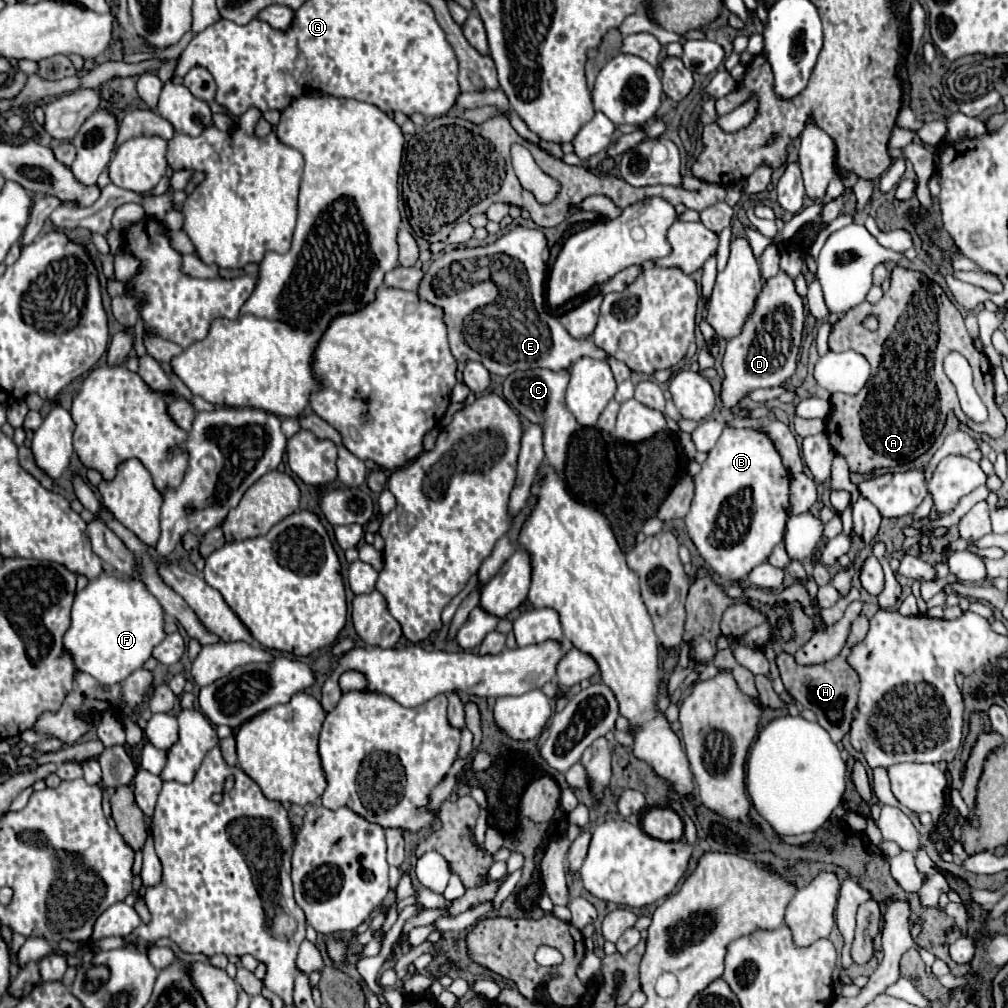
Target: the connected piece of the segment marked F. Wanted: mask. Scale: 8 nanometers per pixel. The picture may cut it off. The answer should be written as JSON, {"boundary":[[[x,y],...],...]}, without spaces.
{"boundary":[[[103,570],[81,592],[71,608],[71,628],[63,642],[73,654],[77,670],[91,674],[97,682],[113,686],[141,668],[153,648],[165,638],[165,612],[157,598],[137,578],[119,576],[115,570]]]}

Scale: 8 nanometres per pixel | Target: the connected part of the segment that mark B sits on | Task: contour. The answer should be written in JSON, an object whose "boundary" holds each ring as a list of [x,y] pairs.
{"boundary":[[[725,426],[715,448],[701,464],[695,480],[695,496],[685,516],[685,526],[691,542],[707,566],[721,578],[741,582],[755,566],[765,564],[773,548],[783,540],[785,522],[789,516],[789,472],[785,470],[773,442],[749,428]]]}

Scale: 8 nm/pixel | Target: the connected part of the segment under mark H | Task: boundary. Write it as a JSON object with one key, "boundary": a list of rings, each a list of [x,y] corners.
{"boundary":[[[861,614],[853,624],[851,624],[851,634],[847,640],[847,646],[843,650],[843,654],[839,654],[835,660],[825,662],[825,664],[815,664],[815,666],[799,666],[795,664],[793,656],[781,652],[777,656],[777,666],[781,672],[781,680],[785,684],[785,690],[795,698],[795,702],[803,708],[809,708],[817,714],[817,722],[823,730],[827,730],[827,734],[831,736],[831,740],[835,744],[839,744],[851,728],[853,722],[853,712],[857,708],[857,692],[859,692],[859,678],[857,672],[853,668],[849,668],[847,656],[851,654],[851,648],[861,642],[865,638],[869,630],[869,620]]]}

